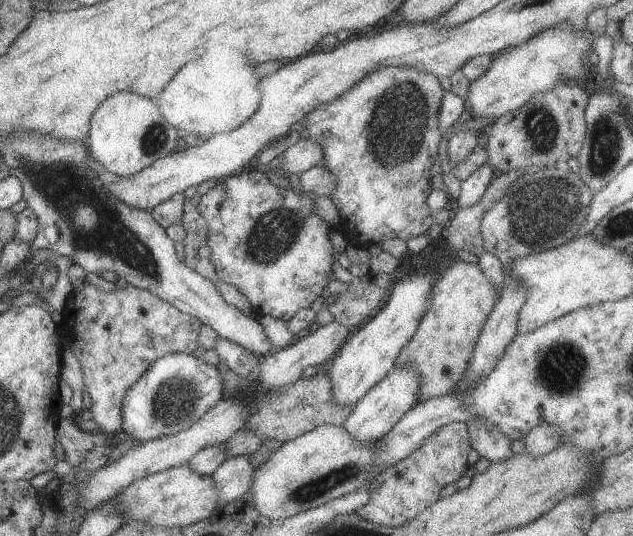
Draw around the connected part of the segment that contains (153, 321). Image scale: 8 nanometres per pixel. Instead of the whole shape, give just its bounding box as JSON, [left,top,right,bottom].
[63,284,202,434]

